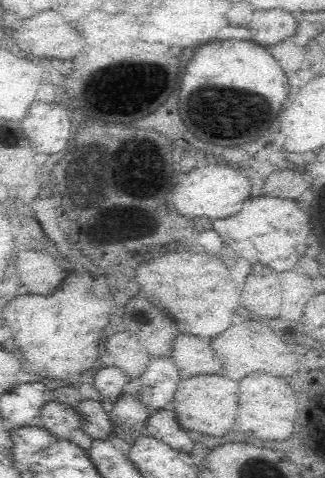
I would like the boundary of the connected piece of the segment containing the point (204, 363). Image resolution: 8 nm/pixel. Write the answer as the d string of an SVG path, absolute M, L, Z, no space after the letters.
M179 336L175 340L175 354L171 358L181 370L181 380L199 374L215 374L217 358L209 346L205 346L197 336Z

